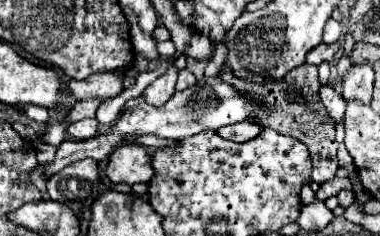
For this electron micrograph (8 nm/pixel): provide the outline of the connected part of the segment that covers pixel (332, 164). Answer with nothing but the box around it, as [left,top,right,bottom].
[220,65,338,183]

